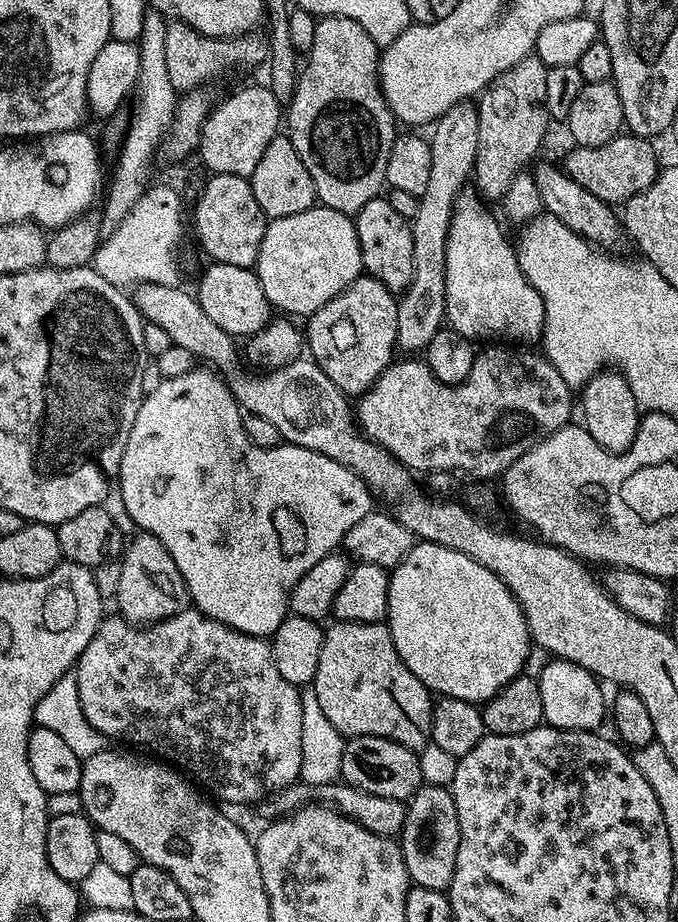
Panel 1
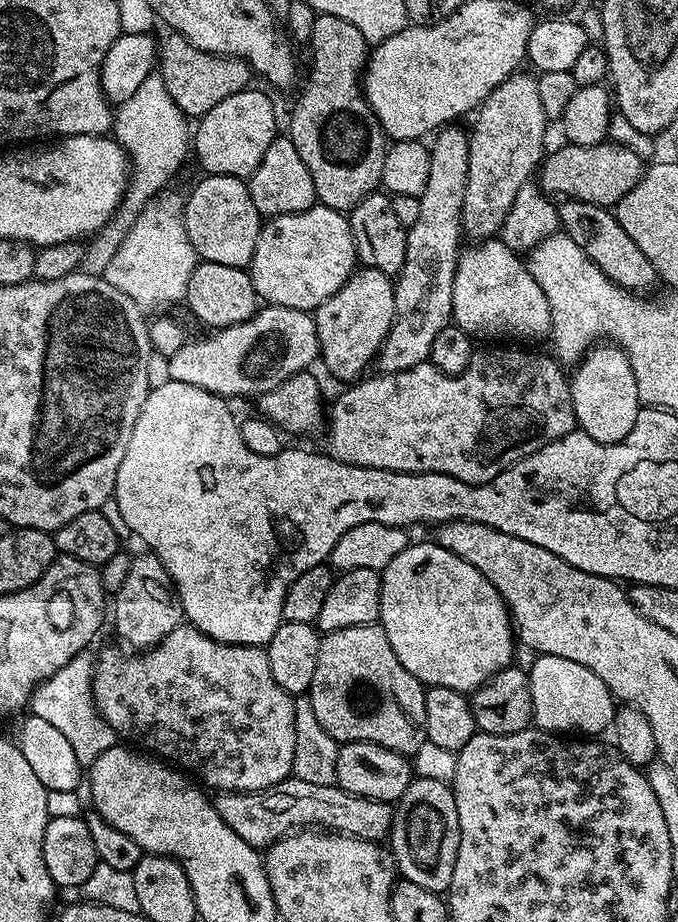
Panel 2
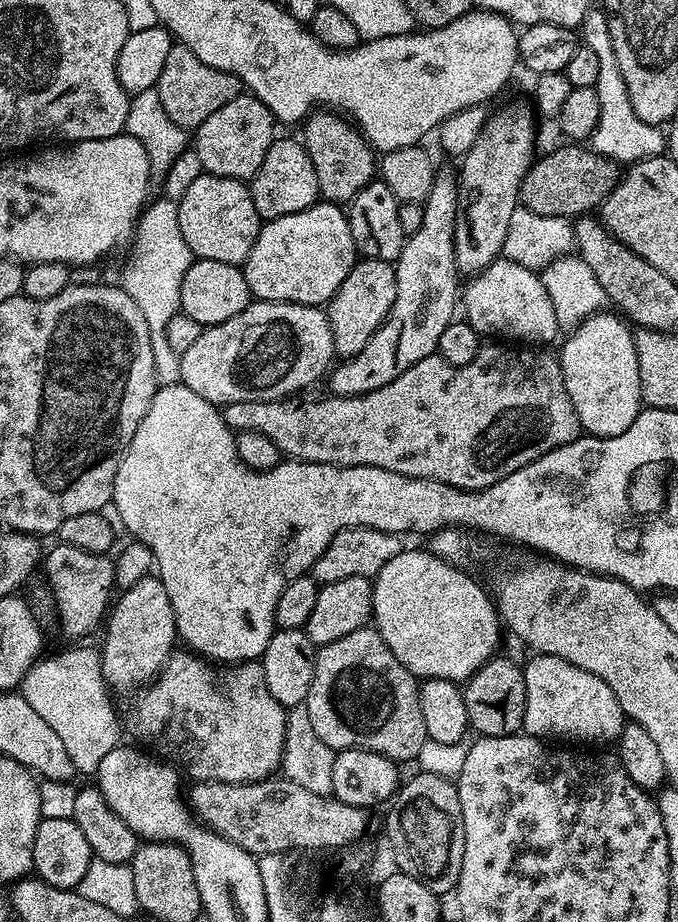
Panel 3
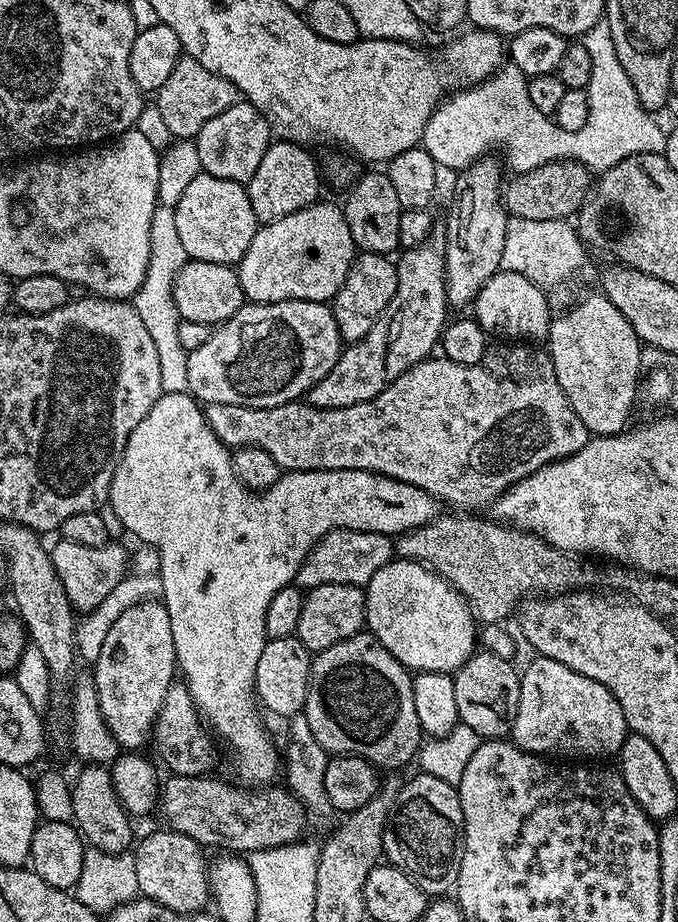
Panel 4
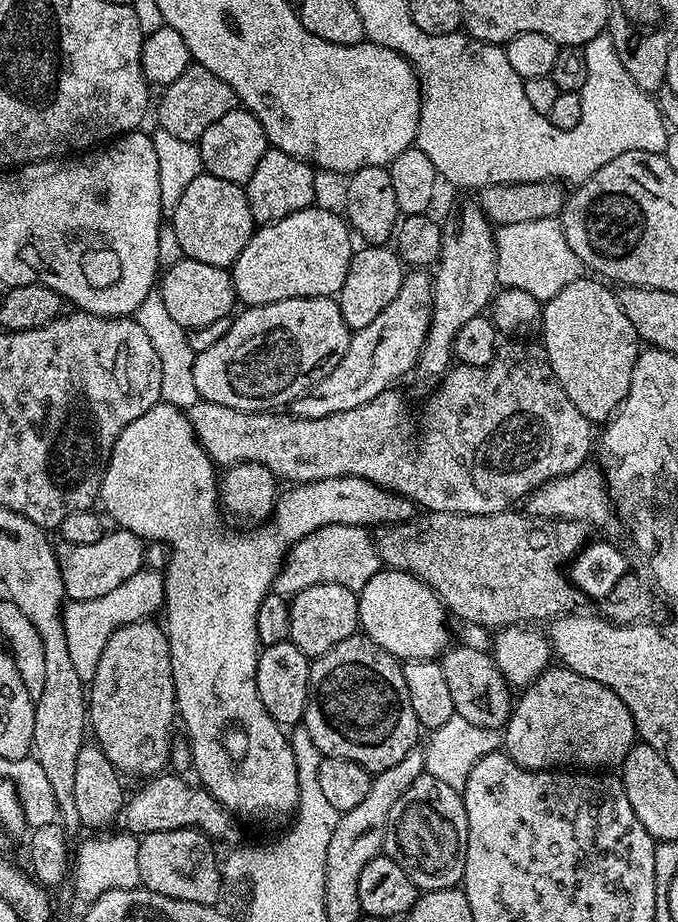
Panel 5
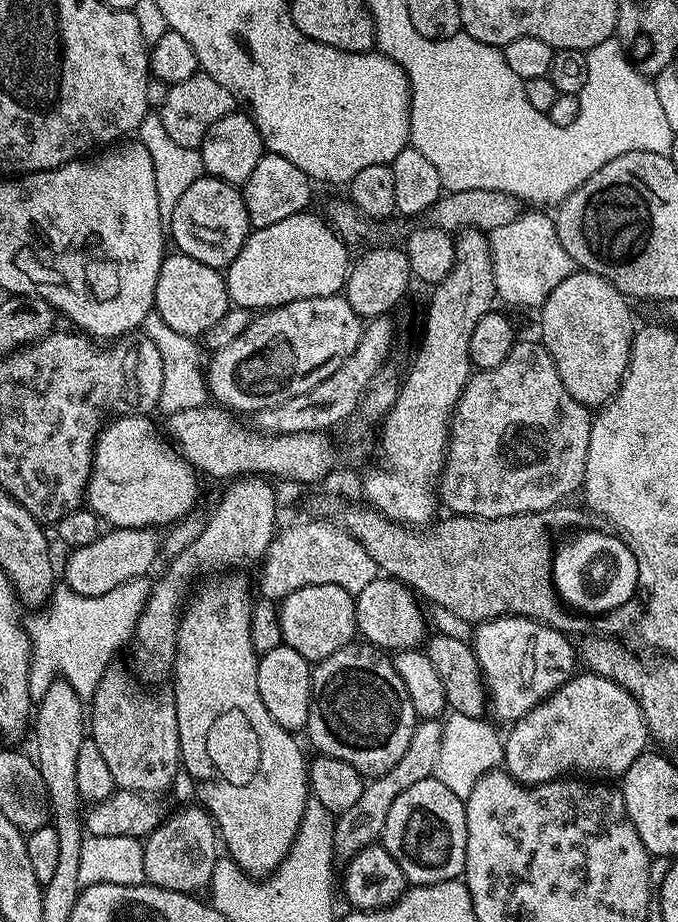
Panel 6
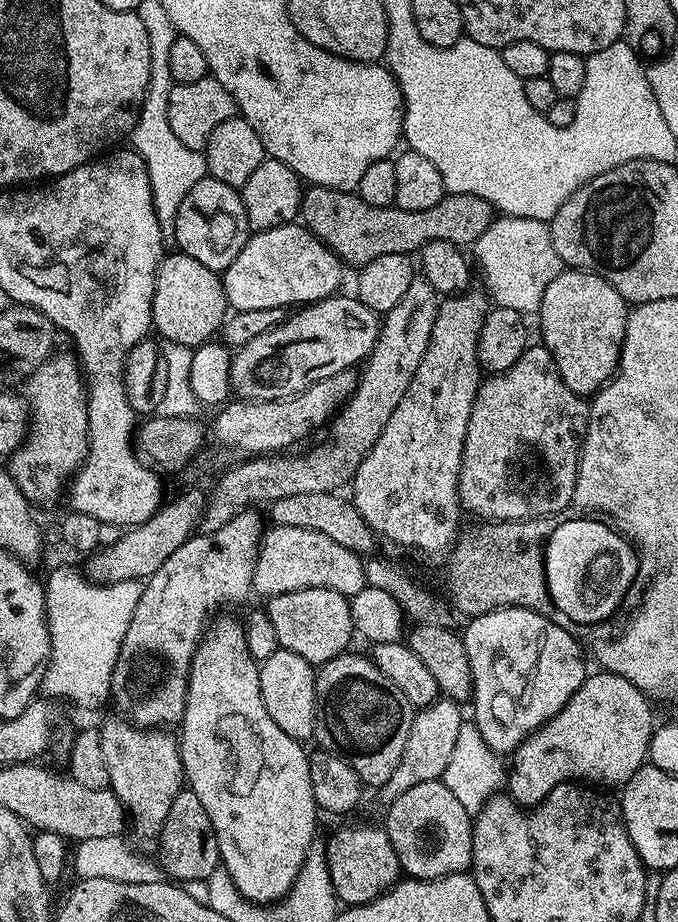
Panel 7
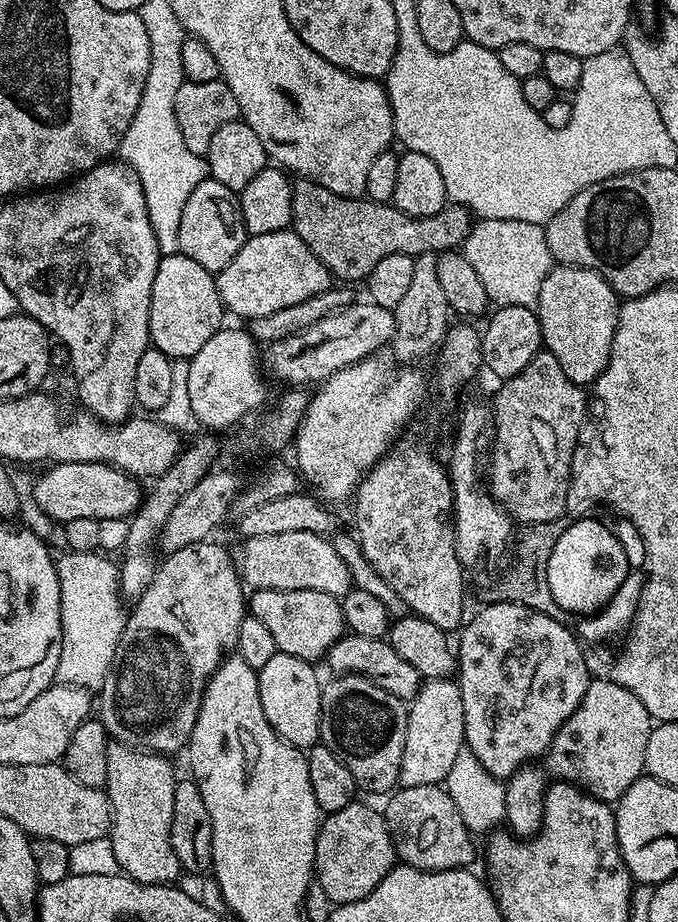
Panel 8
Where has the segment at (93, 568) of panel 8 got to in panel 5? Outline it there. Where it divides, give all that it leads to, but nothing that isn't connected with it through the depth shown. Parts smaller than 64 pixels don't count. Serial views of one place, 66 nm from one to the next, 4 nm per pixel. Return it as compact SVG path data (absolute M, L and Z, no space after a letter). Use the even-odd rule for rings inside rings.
M141 568L138 574L130 574L117 590L110 594L102 594L102 598L89 600L72 600L64 605L64 629L66 630L66 647L70 649L70 662L74 662L74 670L80 679L91 681L98 670L98 658L102 658L102 650L106 650L106 642L110 642L110 634L127 624L137 624L139 620L155 617L164 607L164 572L156 572L153 568Z

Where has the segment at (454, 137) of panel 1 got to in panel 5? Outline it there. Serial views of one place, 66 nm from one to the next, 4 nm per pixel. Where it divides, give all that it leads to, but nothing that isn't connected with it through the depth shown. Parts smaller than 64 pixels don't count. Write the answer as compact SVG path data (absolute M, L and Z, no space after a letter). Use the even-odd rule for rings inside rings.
M424 270L409 271L398 294L394 294L394 302L390 302L390 306L386 306L386 310L382 310L374 322L352 332L350 346L346 354L342 354L342 362L338 362L338 366L334 366L326 378L314 382L314 386L292 401L291 415L326 418L326 414L366 406L366 402L378 398L378 394L389 391L395 380L402 379L407 372L409 375L415 369L430 330L431 317L432 276Z

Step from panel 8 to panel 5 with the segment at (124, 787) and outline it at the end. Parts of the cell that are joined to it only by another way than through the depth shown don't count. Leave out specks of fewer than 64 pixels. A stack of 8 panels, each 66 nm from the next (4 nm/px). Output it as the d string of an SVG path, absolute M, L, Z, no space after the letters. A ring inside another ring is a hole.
M155 619L139 620L137 624L127 624L110 634L102 658L98 658L98 670L92 675L86 692L88 723L95 743L114 762L121 774L151 778L159 776L169 767L172 754L172 723L178 720L176 711L176 687L170 666L170 646L167 631Z

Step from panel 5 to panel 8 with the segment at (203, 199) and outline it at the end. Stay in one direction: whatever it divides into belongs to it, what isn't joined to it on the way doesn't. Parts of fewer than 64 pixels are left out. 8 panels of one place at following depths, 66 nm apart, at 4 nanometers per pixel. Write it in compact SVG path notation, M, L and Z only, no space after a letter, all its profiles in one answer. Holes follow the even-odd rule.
M214 179L198 182L198 187L186 198L186 207L182 209L182 222L178 222L178 246L186 258L194 258L198 266L206 266L213 274L222 271L242 250L244 241L249 237L237 193L230 191L222 182Z

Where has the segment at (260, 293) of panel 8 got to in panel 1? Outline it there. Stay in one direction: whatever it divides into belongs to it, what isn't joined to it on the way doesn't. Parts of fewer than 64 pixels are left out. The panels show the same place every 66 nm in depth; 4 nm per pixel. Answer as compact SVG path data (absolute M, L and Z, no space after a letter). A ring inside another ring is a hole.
M313 206L302 214L271 221L264 232L254 271L273 309L281 308L281 313L293 317L311 316L361 275L360 243L353 217L333 208Z

